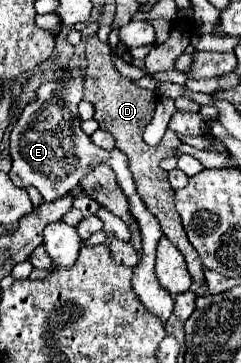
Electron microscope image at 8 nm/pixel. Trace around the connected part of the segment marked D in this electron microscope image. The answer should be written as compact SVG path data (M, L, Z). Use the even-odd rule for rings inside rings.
M91 34L87 38L87 68L85 68L85 94L83 98L89 100L95 106L95 120L99 122L101 130L107 130L113 134L115 138L115 146L127 156L129 160L129 168L133 172L133 180L135 180L135 188L139 198L145 202L147 210L159 220L163 234L179 248L179 252L185 256L187 262L187 270L193 278L193 282L197 286L205 286L205 276L203 276L203 264L201 258L197 254L197 250L191 246L191 242L185 236L183 224L181 224L181 216L177 214L175 206L173 206L173 188L167 180L169 172L161 168L161 162L165 158L177 156L177 146L181 146L179 136L167 128L163 140L157 146L149 146L143 140L143 130L145 126L151 122L153 112L157 108L157 96L151 90L143 90L139 86L135 86L129 78L121 76L117 72L117 68L111 62L111 48L107 44L103 44L95 34Z

